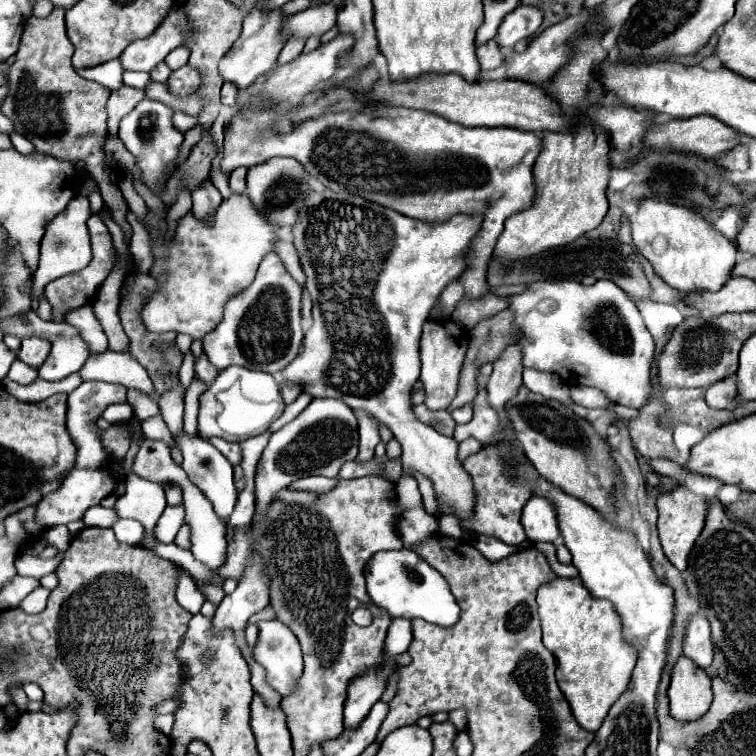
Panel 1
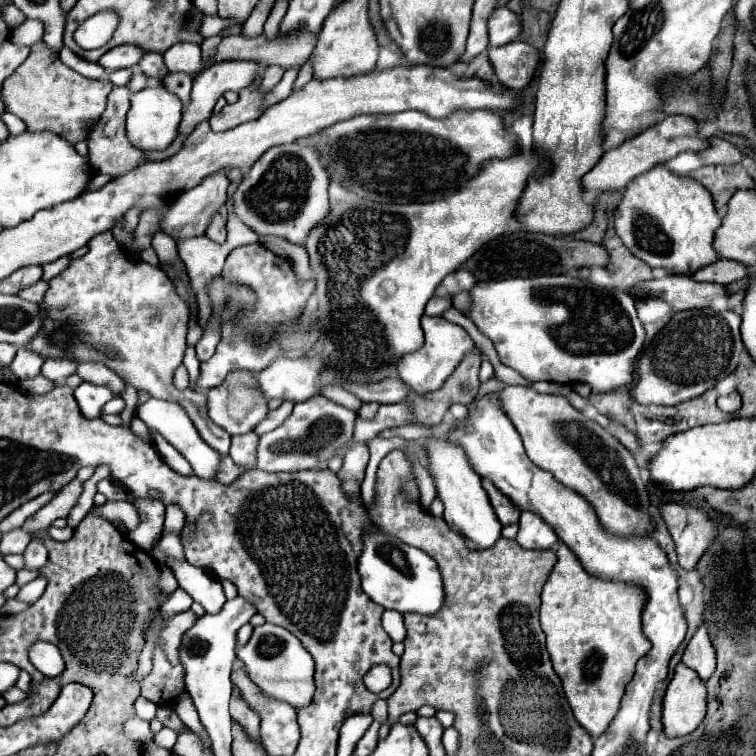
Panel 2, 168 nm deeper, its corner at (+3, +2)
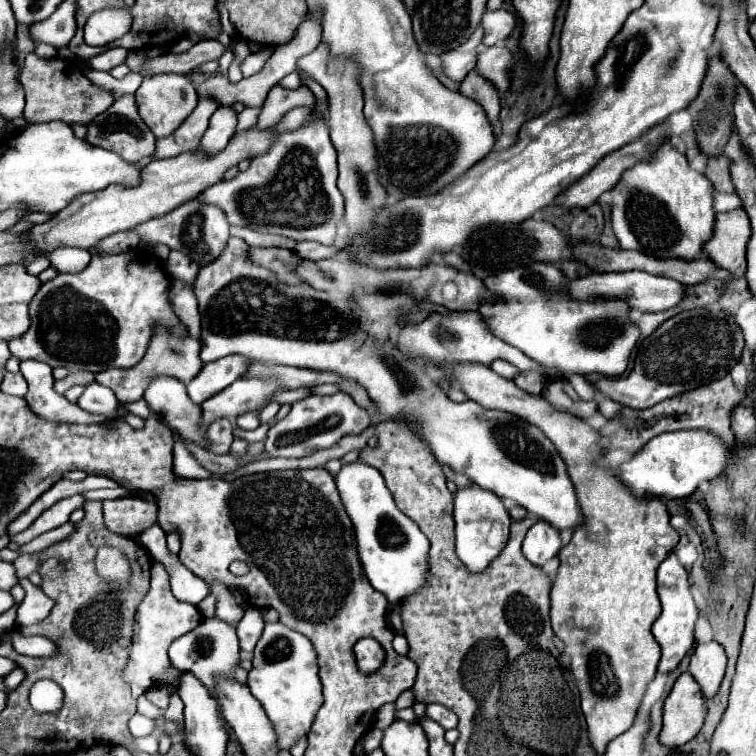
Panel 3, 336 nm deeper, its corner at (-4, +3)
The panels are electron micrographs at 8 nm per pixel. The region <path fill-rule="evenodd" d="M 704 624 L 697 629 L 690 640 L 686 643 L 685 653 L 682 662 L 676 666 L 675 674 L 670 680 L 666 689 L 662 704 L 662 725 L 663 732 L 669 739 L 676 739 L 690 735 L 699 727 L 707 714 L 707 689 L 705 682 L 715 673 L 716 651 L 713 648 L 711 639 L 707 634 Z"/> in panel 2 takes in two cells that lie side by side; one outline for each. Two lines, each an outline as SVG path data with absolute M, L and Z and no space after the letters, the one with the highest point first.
M701 624L697 632L690 636L690 640L686 643L685 653L682 656L682 662L685 666L695 671L704 682L710 679L716 669L716 651L707 630L706 626Z
M679 663L662 704L663 732L669 739L690 735L707 714L707 689L699 675Z

